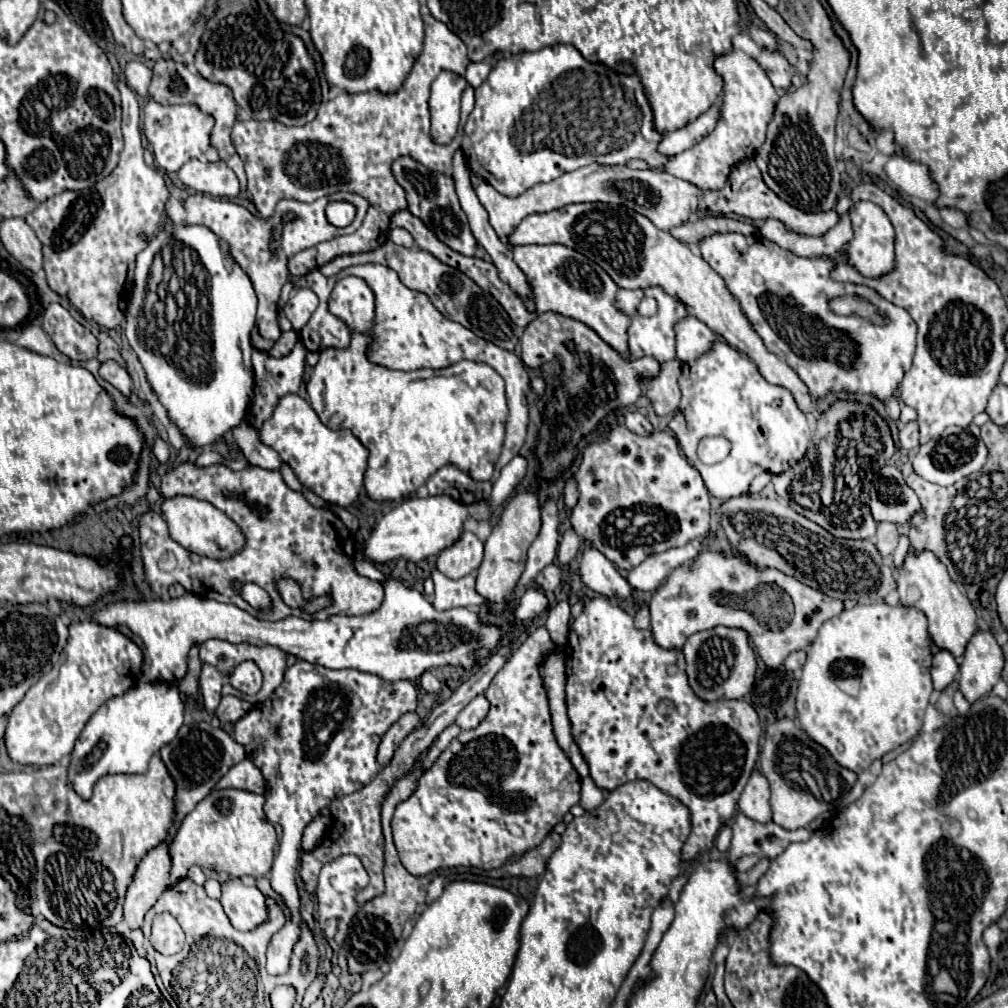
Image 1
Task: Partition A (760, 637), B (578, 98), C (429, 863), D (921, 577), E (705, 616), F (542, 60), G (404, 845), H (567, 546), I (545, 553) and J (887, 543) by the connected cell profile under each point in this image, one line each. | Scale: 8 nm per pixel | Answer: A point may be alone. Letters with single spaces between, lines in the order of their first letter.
A E
B F
C G
D
H
I
J

